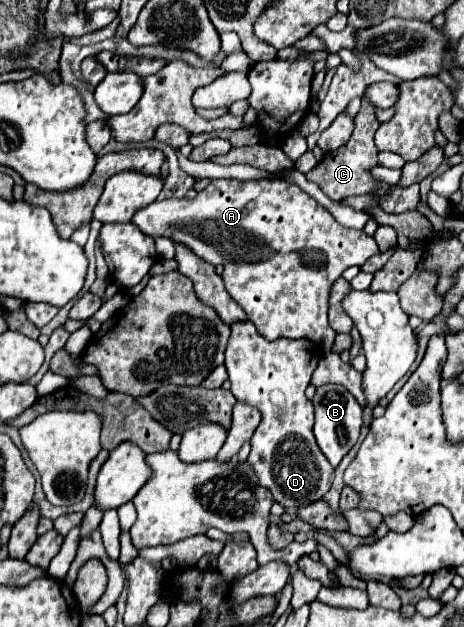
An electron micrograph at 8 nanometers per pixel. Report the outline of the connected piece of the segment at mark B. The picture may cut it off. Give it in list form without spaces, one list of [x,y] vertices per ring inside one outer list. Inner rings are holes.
[[[321,385],[321,387],[317,387],[311,403],[315,407],[313,433],[315,433],[315,439],[317,439],[317,445],[319,445],[321,453],[329,459],[329,463],[333,467],[337,467],[339,461],[349,453],[349,449],[359,439],[359,431],[361,431],[361,425],[363,425],[363,419],[361,419],[363,409],[359,407],[355,397],[343,385]]]

